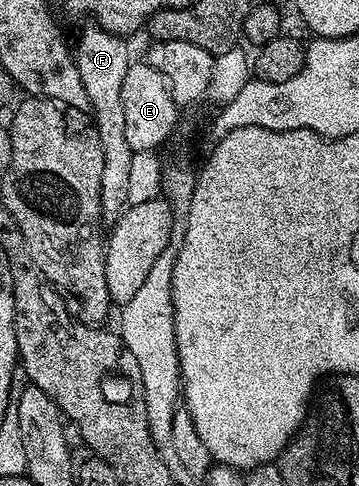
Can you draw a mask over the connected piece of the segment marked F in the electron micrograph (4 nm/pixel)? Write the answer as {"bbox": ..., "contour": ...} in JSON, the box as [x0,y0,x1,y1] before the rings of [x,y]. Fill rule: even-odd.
{"bbox":[75,23,134,223],"contour":[[[89,23],[81,33],[77,45],[75,41],[75,60],[79,79],[83,79],[83,87],[87,91],[91,120],[99,131],[99,143],[103,147],[103,175],[99,175],[99,199],[101,200],[101,216],[106,222],[112,223],[121,218],[121,212],[129,205],[127,191],[129,189],[129,172],[131,171],[131,159],[134,151],[127,144],[127,134],[123,130],[127,128],[127,118],[123,116],[123,79],[127,75],[127,67],[131,63],[126,38],[117,37],[114,33],[108,33],[102,25]]]}

